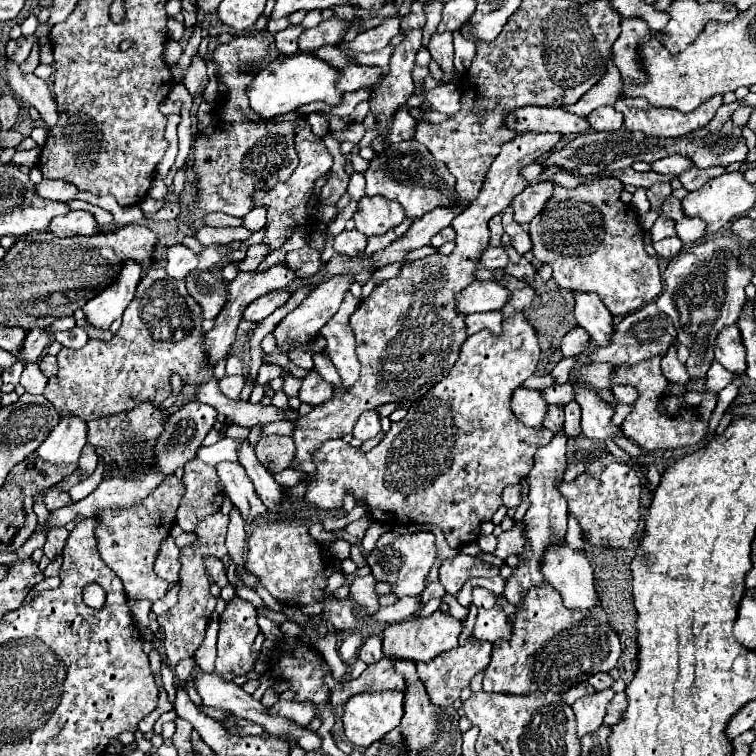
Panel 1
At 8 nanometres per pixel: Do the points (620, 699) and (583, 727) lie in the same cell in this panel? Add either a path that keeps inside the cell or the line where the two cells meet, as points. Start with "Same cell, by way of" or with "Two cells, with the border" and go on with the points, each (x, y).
Two cells, with the border (604, 723), (604, 719), (606, 716), (606, 707), (609, 705), (609, 702), (615, 697), (616, 694)

